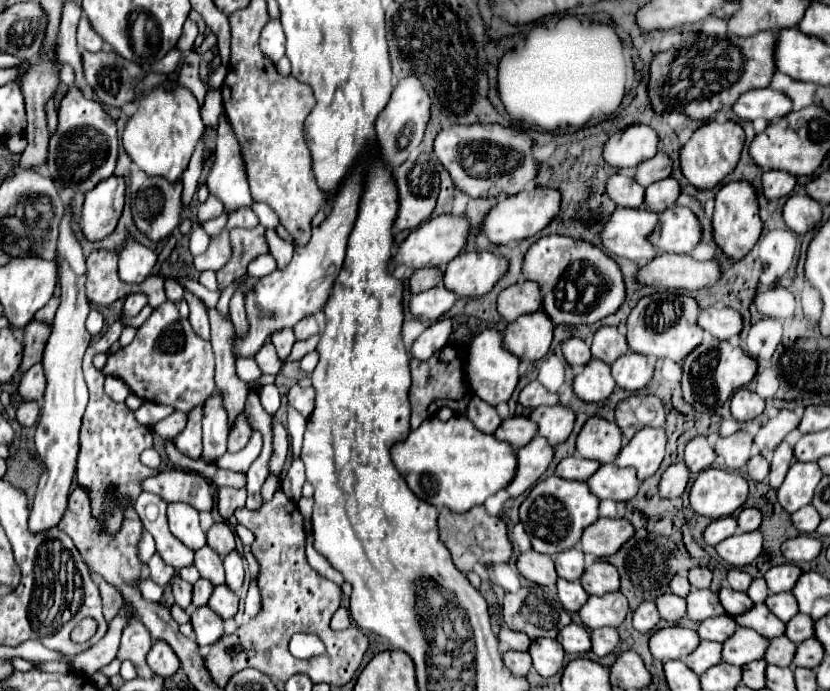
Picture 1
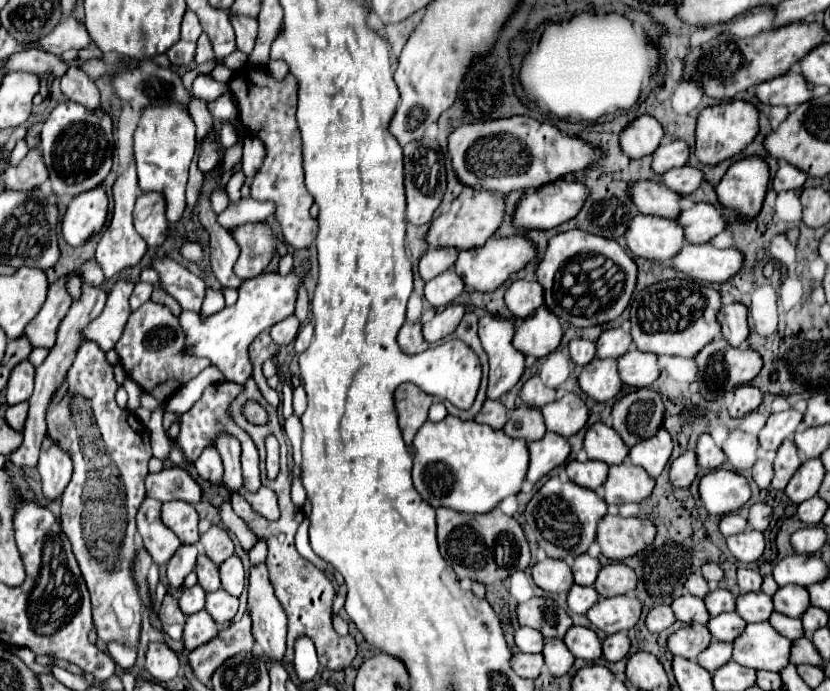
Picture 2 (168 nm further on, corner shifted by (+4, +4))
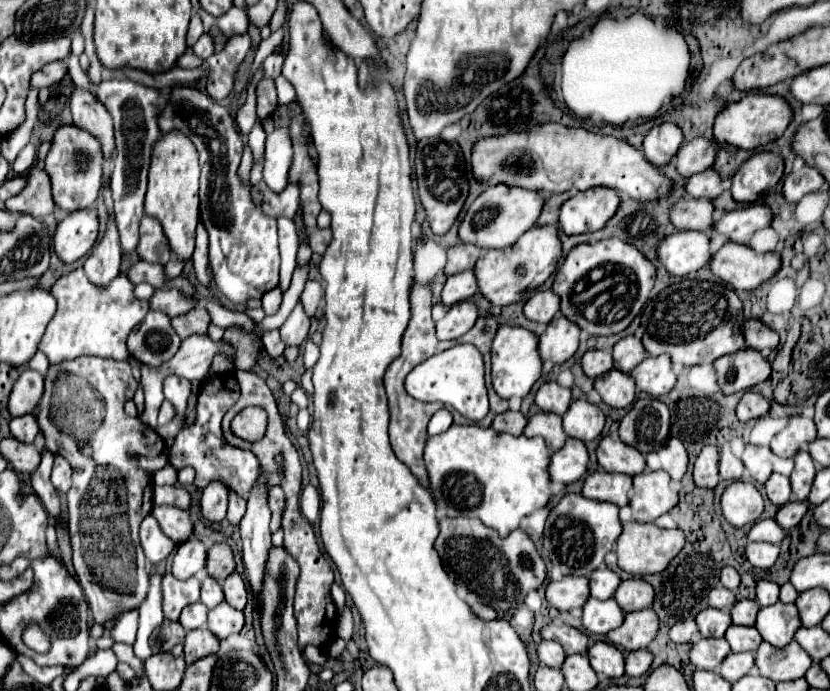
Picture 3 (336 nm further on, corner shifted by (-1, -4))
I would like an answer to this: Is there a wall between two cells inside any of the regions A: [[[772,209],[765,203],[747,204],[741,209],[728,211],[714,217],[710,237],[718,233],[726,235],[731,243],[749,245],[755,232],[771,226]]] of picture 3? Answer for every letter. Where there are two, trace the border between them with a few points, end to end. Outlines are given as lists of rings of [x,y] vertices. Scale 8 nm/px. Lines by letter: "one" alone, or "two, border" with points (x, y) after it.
A: one

